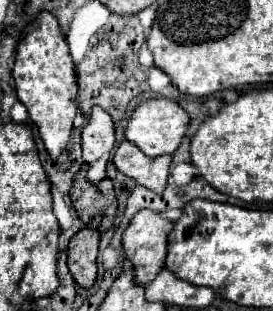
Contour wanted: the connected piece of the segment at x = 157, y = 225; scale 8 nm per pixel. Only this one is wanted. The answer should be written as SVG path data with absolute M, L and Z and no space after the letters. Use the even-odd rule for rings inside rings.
M140 210L124 230L124 258L132 264L136 284L146 286L164 268L166 236L172 226L174 224L158 212Z

